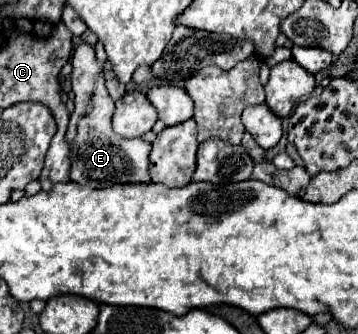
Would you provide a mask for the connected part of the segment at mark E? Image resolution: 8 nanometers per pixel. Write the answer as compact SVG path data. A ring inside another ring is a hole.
M79 44L73 50L73 72L71 84L75 96L75 110L69 118L67 142L71 150L71 174L69 178L81 186L89 188L105 188L111 184L135 184L135 182L151 182L149 178L149 150L151 144L141 138L123 138L113 132L111 116L115 110L115 102L111 100L103 70L95 60L95 50L89 44Z

